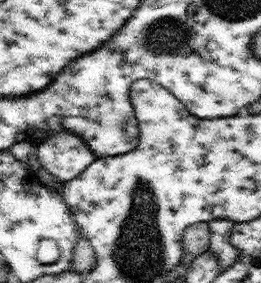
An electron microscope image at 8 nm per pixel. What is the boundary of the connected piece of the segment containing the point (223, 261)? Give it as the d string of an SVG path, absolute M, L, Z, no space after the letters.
M213 219L208 222L210 228L211 252L216 256L219 267L230 267L238 257L239 251L231 242L231 233L235 222L231 219Z

